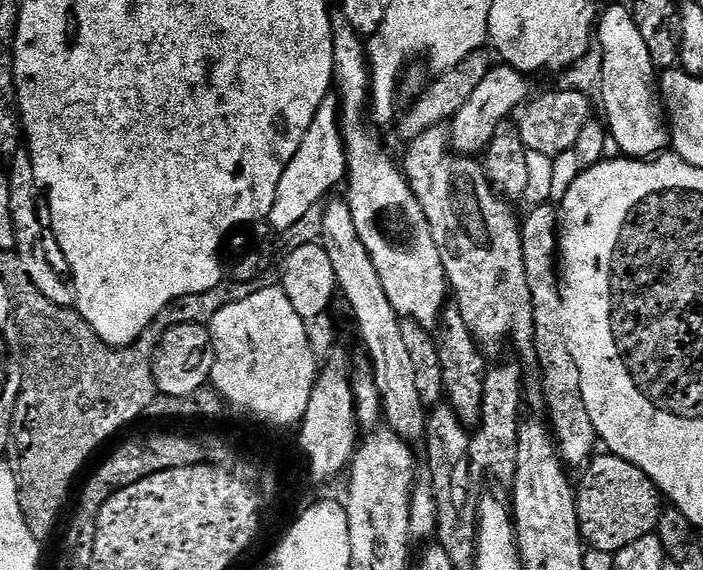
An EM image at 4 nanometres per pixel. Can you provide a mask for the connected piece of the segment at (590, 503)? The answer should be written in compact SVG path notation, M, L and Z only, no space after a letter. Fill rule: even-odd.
M602 452L588 462L583 472L580 482L578 480L576 484L576 513L579 516L581 539L591 549L594 547L602 552L608 552L607 554L615 554L630 542L637 541L639 537L651 535L655 531L662 511L662 503L660 504L662 493L640 467L626 462L621 456Z

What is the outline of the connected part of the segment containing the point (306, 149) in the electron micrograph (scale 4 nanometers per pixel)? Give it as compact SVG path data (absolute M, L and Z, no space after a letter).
M329 98L322 102L318 114L314 114L314 122L310 122L310 130L306 130L306 138L302 138L302 146L298 146L298 154L286 166L282 174L282 182L278 182L278 196L274 198L274 210L269 214L267 223L283 234L306 214L306 210L317 207L329 195L328 191L346 176L346 153L344 137L340 135L338 104Z

